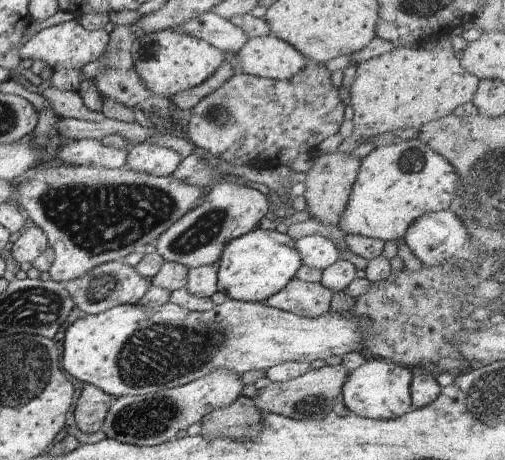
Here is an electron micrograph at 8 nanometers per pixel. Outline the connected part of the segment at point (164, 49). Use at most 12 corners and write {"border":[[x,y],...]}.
{"border":[[178,27],[143,34],[131,57],[145,86],[173,96],[226,53]]}

